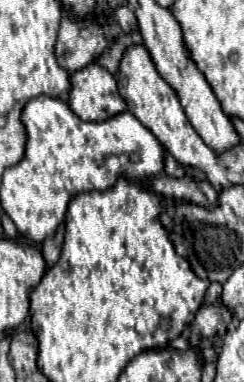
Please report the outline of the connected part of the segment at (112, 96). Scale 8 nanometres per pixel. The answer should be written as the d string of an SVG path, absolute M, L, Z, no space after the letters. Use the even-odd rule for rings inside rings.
M90 63L70 75L68 107L82 121L104 121L126 111L114 77L98 63Z

